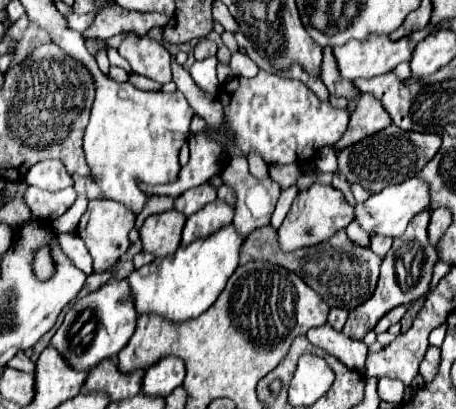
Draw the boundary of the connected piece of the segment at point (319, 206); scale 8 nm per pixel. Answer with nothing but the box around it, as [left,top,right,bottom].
[278,182,354,252]

